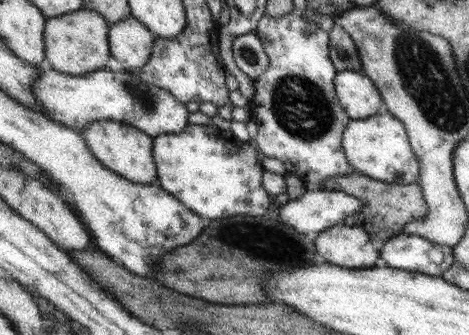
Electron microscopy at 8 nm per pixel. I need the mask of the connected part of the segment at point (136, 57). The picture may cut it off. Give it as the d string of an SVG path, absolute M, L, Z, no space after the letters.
M135 17L113 23L109 30L109 47L113 57L131 72L148 65L157 37Z

